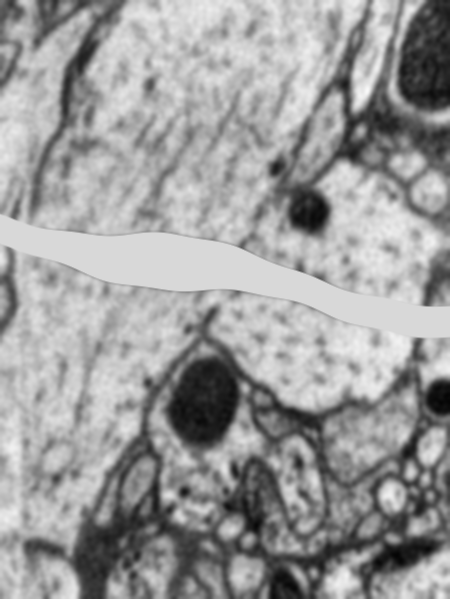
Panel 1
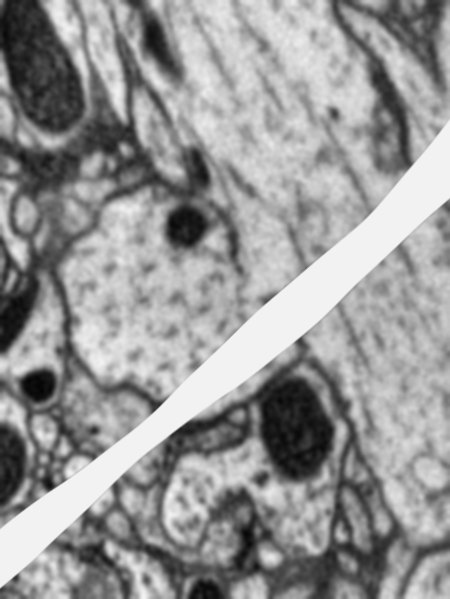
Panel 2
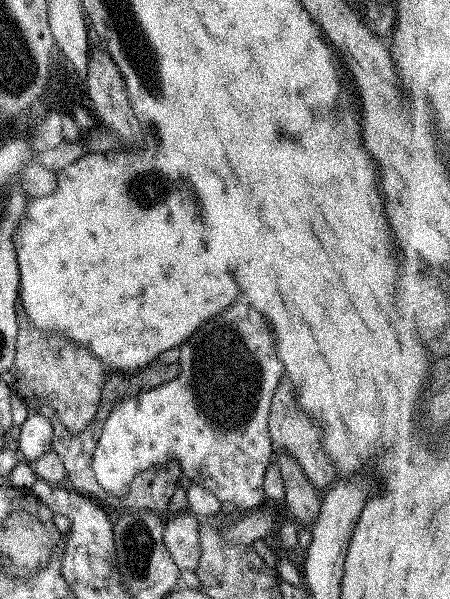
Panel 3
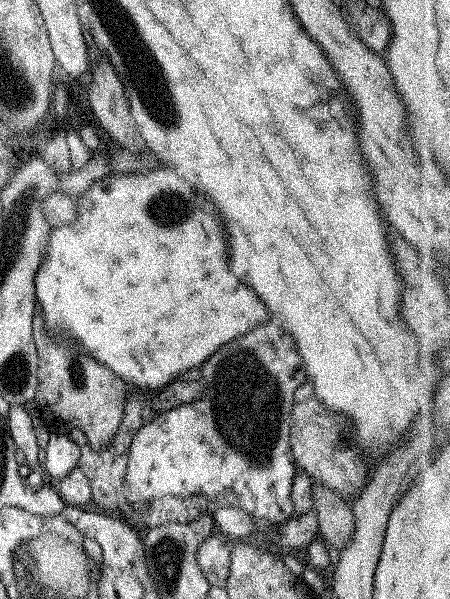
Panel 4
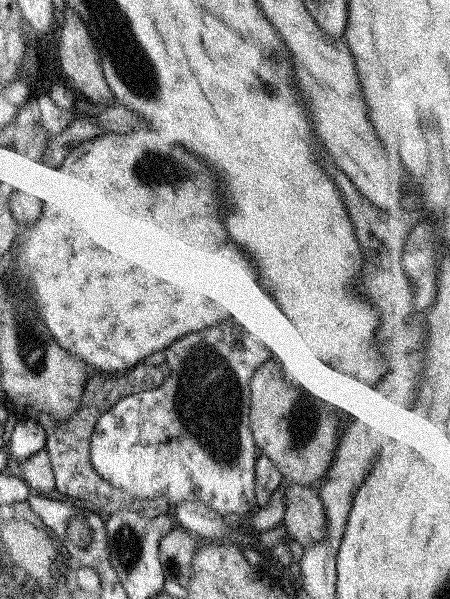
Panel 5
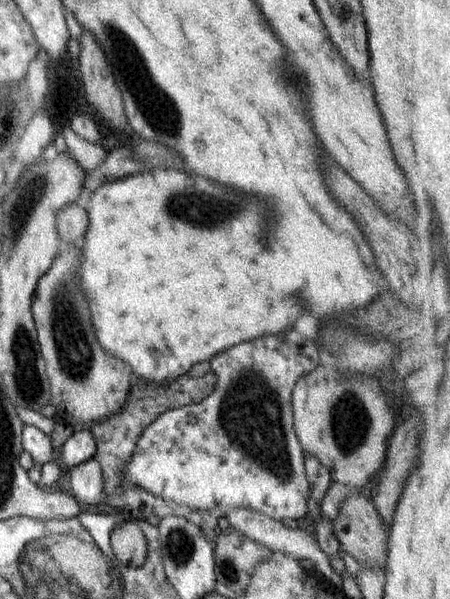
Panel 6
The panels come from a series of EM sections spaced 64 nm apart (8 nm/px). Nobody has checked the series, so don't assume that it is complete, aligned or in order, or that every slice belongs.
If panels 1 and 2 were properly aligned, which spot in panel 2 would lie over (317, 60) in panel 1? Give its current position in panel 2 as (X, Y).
(163, 72)

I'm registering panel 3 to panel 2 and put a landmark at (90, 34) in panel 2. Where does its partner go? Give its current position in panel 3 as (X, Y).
(55, 12)

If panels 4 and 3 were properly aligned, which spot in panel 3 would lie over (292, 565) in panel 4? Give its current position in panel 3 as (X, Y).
(263, 550)

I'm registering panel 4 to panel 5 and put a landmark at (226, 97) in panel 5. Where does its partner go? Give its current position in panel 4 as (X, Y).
(256, 129)

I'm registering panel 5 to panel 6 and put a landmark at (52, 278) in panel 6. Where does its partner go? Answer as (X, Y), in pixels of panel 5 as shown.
(11, 262)

